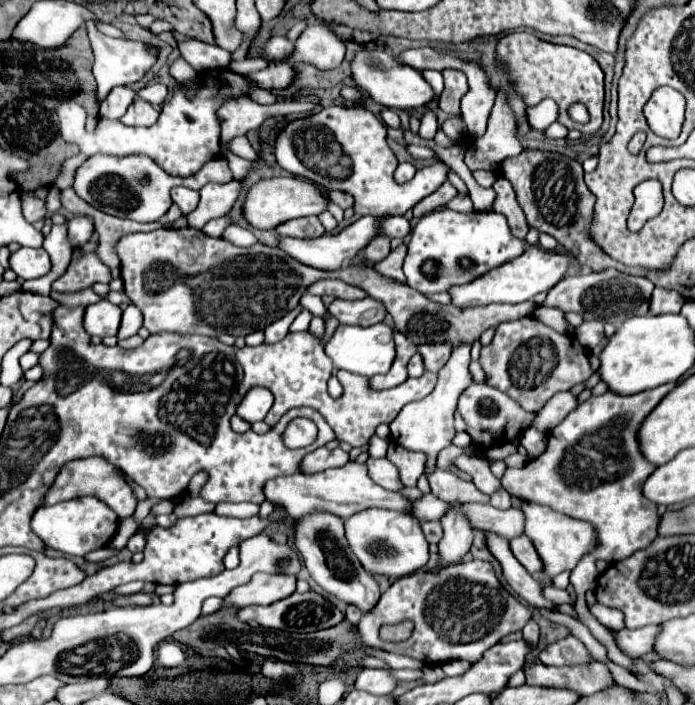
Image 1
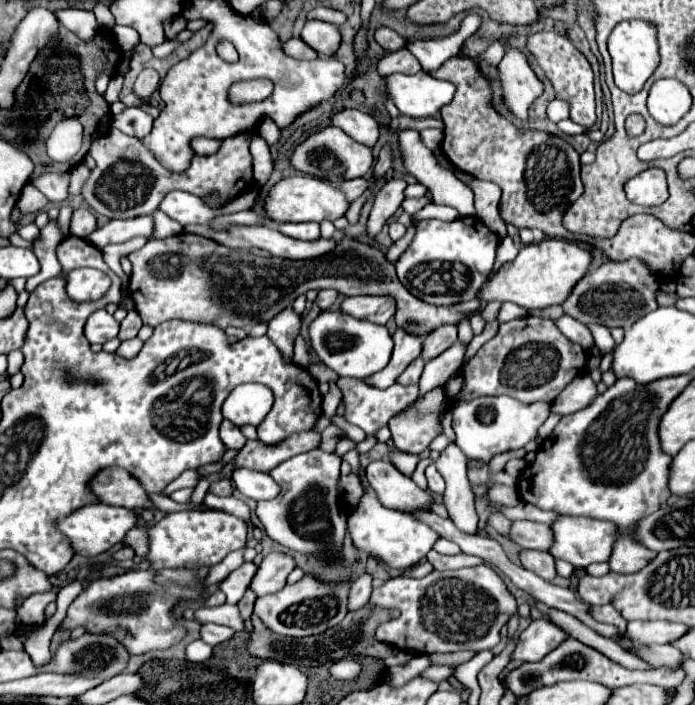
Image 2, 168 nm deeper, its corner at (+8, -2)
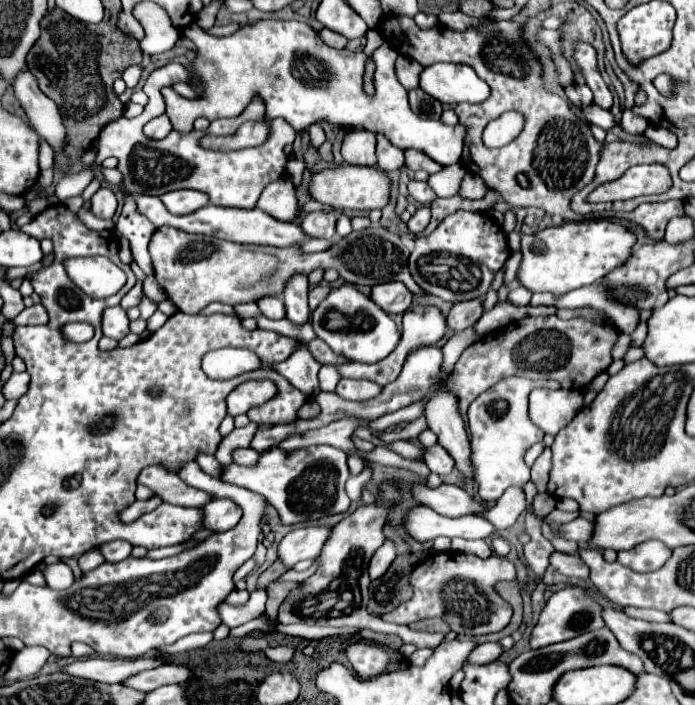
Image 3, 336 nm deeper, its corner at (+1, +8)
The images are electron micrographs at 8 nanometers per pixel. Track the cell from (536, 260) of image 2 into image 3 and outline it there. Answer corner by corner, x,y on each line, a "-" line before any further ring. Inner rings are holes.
587,219
581,223
571,221
571,223
563,223
559,227
547,227
533,235
525,235
523,231
519,231
519,235
521,235
521,253
523,253
523,259
521,259
521,265
517,271
519,285
529,289
531,293
551,293
555,297
561,297
573,289
591,285
591,283
599,281
599,277
603,279
609,271
613,271
615,267
619,267
627,261
633,245
635,245
635,235
631,235
625,227
605,221
605,219
595,219
595,221

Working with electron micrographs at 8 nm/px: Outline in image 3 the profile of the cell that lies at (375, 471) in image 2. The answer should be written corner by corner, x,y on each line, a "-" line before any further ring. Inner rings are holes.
415,483
411,489
411,495
417,503
431,507
433,511
447,515
447,517
461,517
461,515
479,515
487,507
479,503
475,497
471,497
463,487
443,483
435,489
431,489
425,483

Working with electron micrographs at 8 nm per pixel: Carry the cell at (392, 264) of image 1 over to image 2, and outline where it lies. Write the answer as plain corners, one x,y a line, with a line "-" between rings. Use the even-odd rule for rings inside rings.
410,225
410,227
408,227
408,233
406,233
402,239
398,239
396,243
392,243
392,247
388,249
388,261
396,263
396,259
398,259
398,257
406,251
406,247
412,243
414,233
416,233
416,227
414,227
414,225

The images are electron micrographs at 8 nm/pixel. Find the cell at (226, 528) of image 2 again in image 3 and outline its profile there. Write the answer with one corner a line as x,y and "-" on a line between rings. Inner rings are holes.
211,499
201,507
201,527
213,533
233,529
241,521
241,509
231,499

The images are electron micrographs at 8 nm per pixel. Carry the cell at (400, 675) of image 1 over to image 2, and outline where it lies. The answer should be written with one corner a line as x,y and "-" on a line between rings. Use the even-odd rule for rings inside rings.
432,665
432,667
428,667
422,675
428,677
428,679
446,681
448,677
454,677
454,671
456,671
456,667
452,667
452,665

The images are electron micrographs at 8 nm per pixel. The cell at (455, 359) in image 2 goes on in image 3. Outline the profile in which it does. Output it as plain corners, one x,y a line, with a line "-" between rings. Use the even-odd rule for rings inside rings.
503,301
503,303
497,303
489,313
483,313
481,319
473,325
473,331
475,331
475,335
485,337
487,333
493,333
495,329
507,327
511,321
523,319
527,315
549,315
549,313
551,313
549,307
531,307
531,305
515,307
507,301

